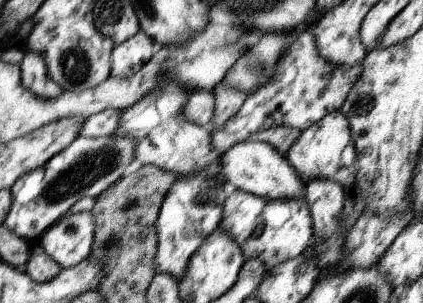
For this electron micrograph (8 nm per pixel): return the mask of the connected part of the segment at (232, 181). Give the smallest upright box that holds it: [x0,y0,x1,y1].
[221,141,306,200]

